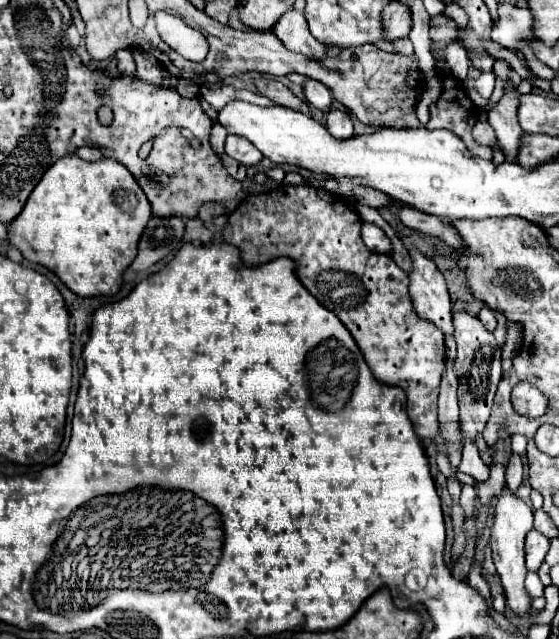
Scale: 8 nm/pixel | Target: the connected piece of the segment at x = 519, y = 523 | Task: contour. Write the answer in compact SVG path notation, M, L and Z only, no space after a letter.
M503 486L503 492L497 500L495 506L495 516L493 516L493 526L491 526L491 550L493 550L493 562L497 566L497 572L503 582L503 590L507 596L507 604L515 614L527 614L531 610L531 598L525 596L523 592L523 580L527 574L525 568L525 556L523 556L523 544L525 544L525 534L533 528L533 508L525 504L523 498L519 498L515 492L509 490L509 486Z

